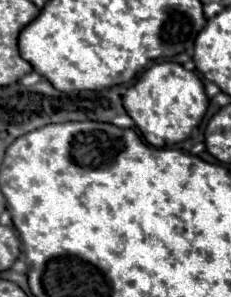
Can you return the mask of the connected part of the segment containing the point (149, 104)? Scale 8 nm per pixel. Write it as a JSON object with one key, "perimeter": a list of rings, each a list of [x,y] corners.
{"perimeter":[[[176,62],[152,64],[134,86],[124,94],[124,108],[136,122],[148,144],[156,148],[168,148],[190,136],[190,132],[202,122],[208,108],[208,96],[202,80]]]}

